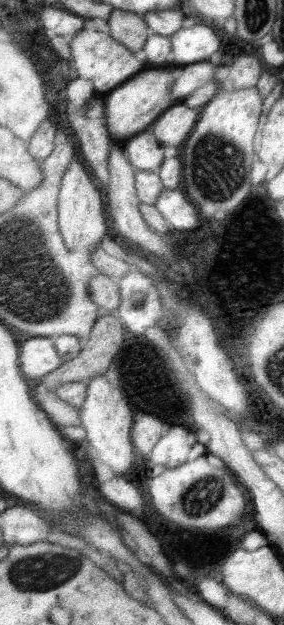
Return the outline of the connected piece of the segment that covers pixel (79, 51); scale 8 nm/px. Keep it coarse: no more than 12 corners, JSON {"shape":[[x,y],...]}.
{"shape":[[82,29],[68,43],[78,77],[114,91],[142,69],[106,33]]}

